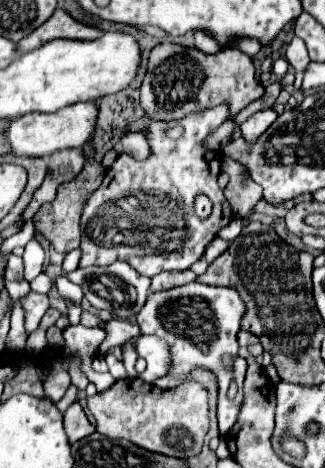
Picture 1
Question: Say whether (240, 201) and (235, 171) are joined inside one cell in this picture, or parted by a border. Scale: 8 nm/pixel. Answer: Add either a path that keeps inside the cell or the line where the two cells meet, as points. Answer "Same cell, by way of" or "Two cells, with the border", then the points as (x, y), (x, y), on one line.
Same cell, by way of (237, 187)

